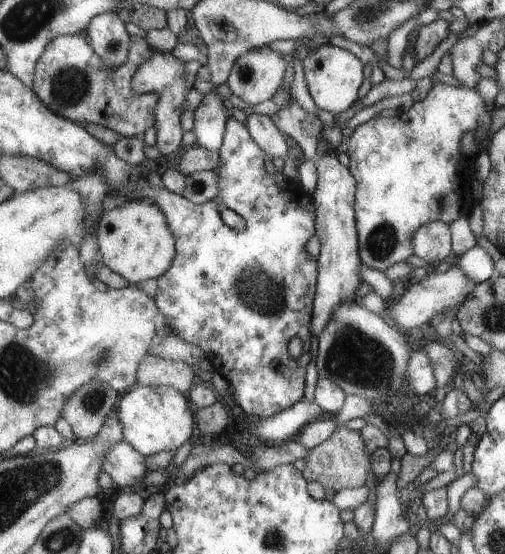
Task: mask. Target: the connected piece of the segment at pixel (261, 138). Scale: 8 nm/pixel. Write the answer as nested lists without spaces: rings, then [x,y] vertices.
[[[249,113],[246,126],[255,141],[268,153],[269,158],[287,157],[287,141],[282,129],[271,116]]]

